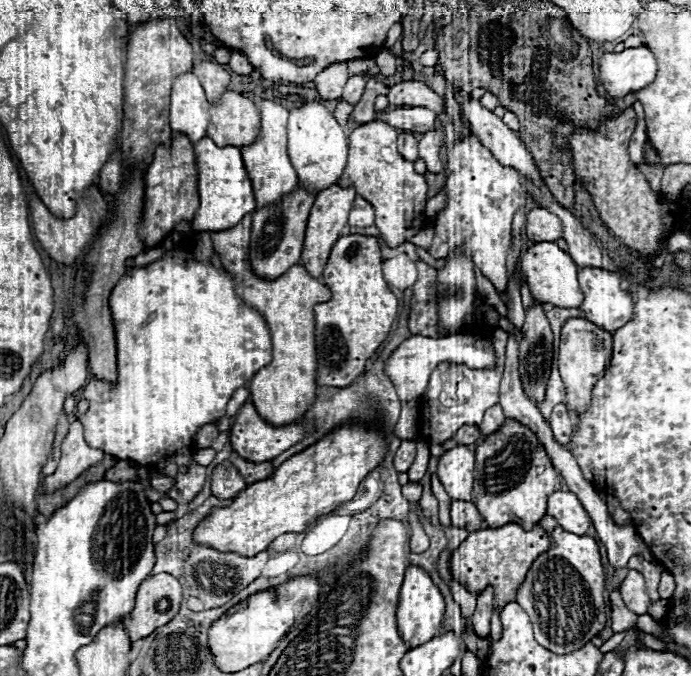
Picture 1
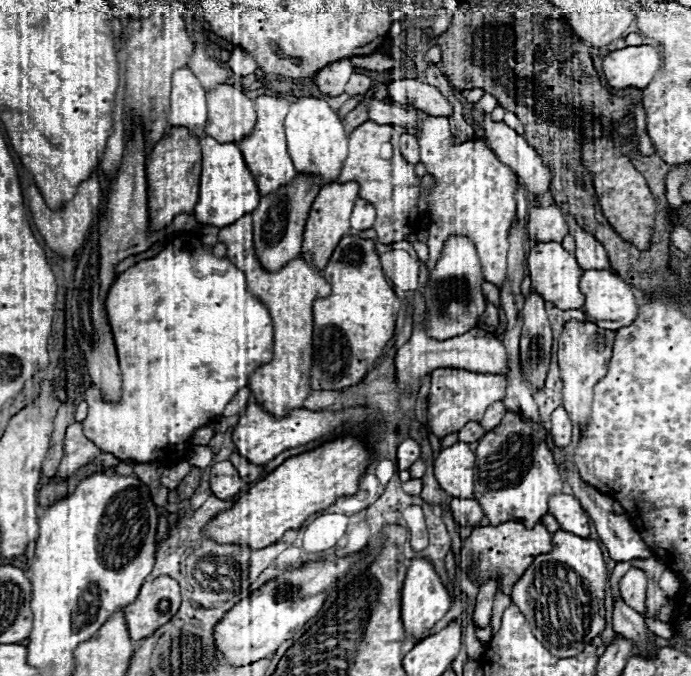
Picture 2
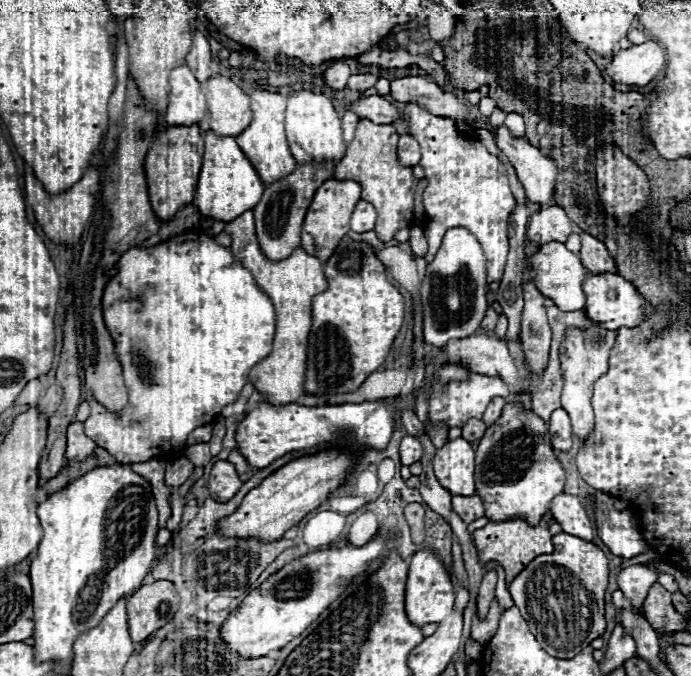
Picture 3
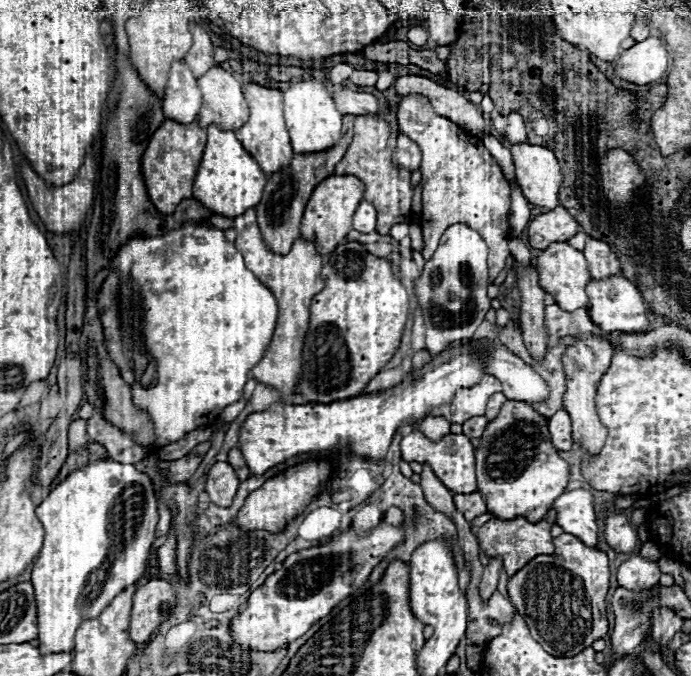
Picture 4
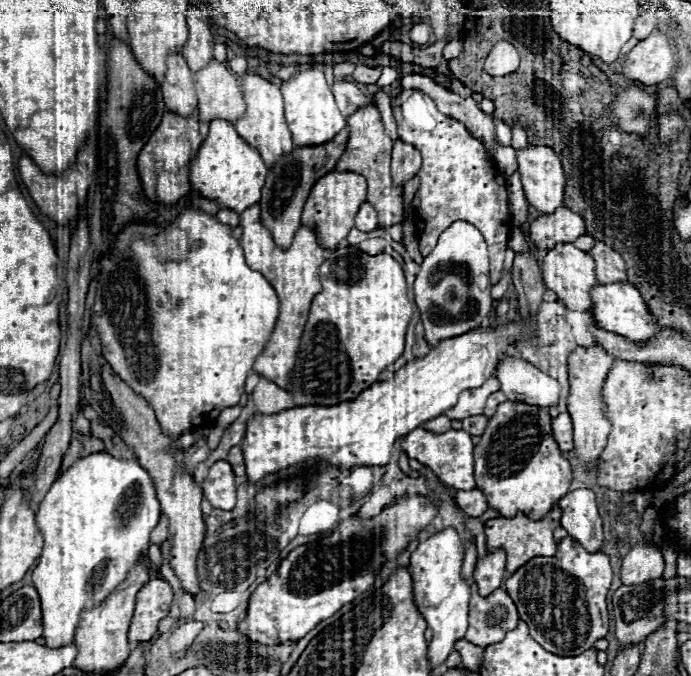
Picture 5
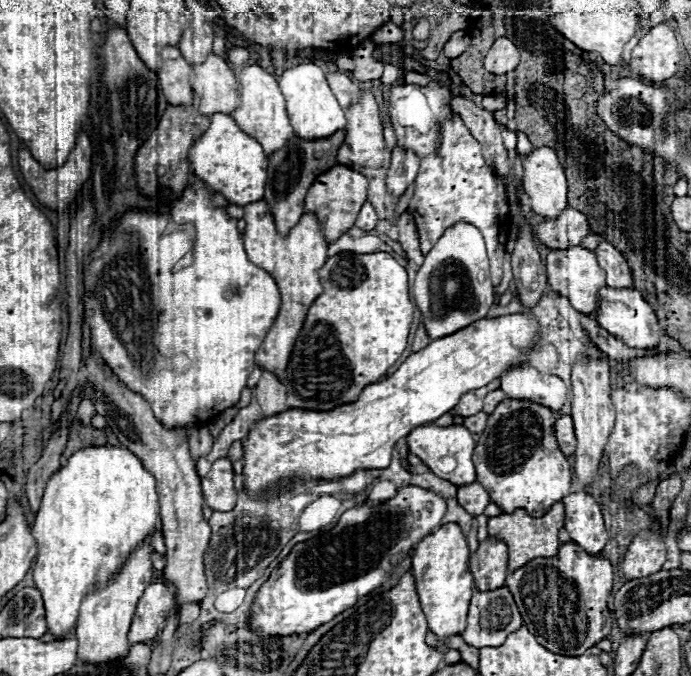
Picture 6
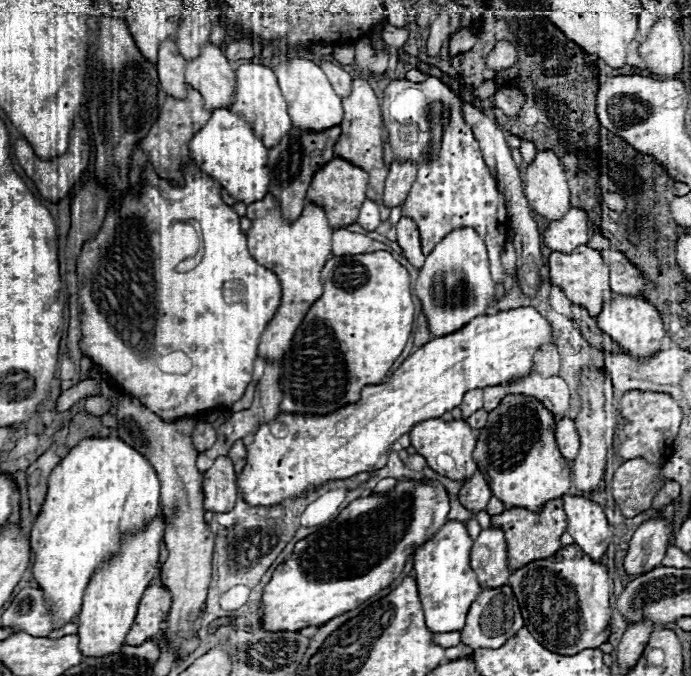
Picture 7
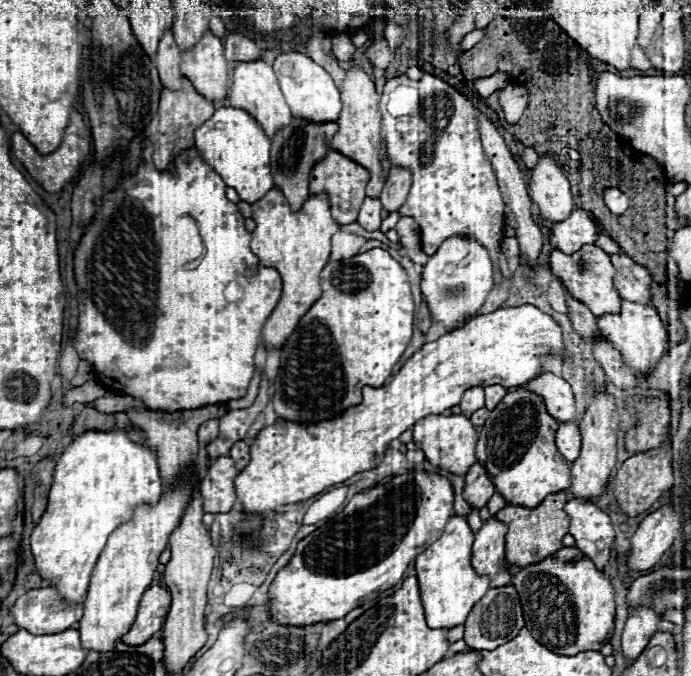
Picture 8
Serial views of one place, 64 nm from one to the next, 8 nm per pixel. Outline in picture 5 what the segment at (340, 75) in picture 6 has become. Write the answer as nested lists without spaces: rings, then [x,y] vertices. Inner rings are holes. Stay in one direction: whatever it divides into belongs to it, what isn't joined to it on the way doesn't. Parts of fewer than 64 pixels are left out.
[[[334,80],[332,92],[334,92],[336,104],[344,116],[350,116],[350,112],[372,102],[372,98],[364,96],[364,92],[354,82],[348,82],[348,80]]]

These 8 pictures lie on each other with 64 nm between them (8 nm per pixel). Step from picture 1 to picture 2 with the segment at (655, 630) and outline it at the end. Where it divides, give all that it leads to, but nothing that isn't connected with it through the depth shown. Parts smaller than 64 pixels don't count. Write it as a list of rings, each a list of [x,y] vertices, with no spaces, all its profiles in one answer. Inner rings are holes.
[[[646,618],[646,624],[648,624],[650,632],[656,634],[656,636],[660,636],[660,638],[666,638],[666,640],[668,640],[668,638],[674,636],[674,628],[672,628],[670,624],[666,624],[666,622],[658,622],[658,620]]]

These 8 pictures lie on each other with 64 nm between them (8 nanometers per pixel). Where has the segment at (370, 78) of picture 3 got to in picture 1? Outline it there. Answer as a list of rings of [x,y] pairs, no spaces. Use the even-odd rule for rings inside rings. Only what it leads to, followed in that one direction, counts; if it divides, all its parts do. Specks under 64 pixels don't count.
[[[350,76],[348,82],[346,82],[346,86],[344,86],[342,98],[346,102],[350,102],[350,104],[356,104],[362,98],[362,94],[364,94],[366,82],[368,82],[368,78],[364,78],[364,76]]]

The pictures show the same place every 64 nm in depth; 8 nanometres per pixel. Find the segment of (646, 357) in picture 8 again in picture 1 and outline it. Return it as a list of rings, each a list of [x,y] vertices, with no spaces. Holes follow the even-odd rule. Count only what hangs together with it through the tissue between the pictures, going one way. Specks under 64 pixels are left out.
[[[582,268],[578,272],[578,282],[580,282],[580,290],[584,292],[584,302],[580,304],[580,310],[584,312],[586,320],[612,332],[634,318],[632,296],[628,290],[622,288],[622,280],[616,272],[602,270],[602,268]]]

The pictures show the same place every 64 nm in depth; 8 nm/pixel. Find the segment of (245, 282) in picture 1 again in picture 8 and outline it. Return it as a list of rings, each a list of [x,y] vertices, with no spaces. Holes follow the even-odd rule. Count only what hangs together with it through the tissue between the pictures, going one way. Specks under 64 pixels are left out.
[[[272,188],[266,196],[252,204],[252,218],[256,220],[256,228],[252,232],[250,248],[260,258],[262,266],[276,268],[280,272],[284,284],[280,302],[262,328],[266,348],[280,348],[314,300],[322,296],[320,272],[328,264],[330,238],[340,230],[340,224],[332,218],[330,200],[324,192],[310,194],[302,208],[294,212],[280,188]]]

